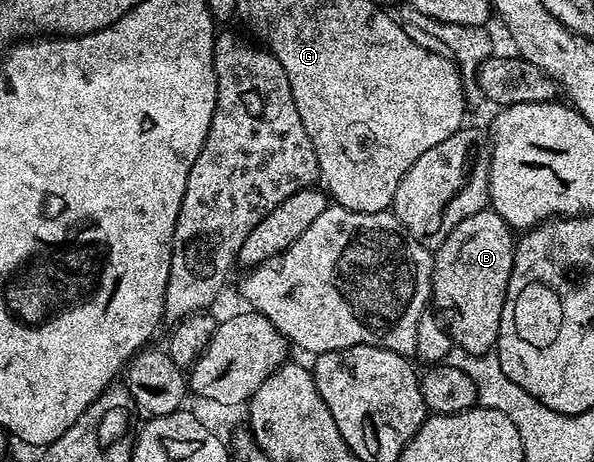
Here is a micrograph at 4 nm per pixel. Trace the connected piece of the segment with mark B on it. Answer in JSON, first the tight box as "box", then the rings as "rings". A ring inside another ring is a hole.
{"box":[431,208,516,354],"rings":[[[488,208],[461,220],[434,251],[431,259],[433,310],[451,334],[452,343],[466,354],[485,354],[496,349],[516,241],[513,227],[497,211]]]}

